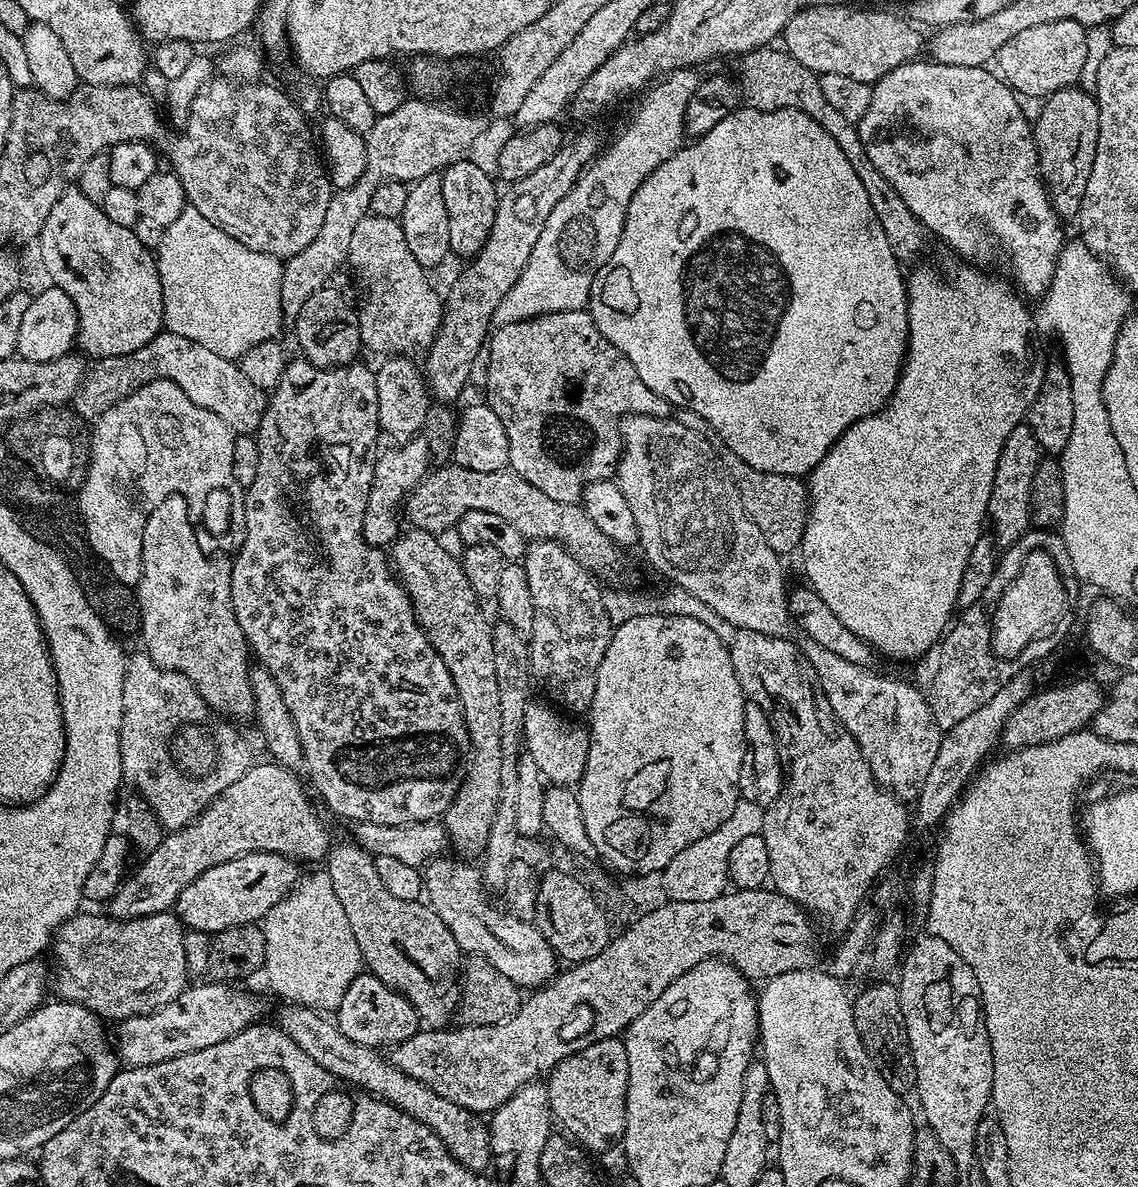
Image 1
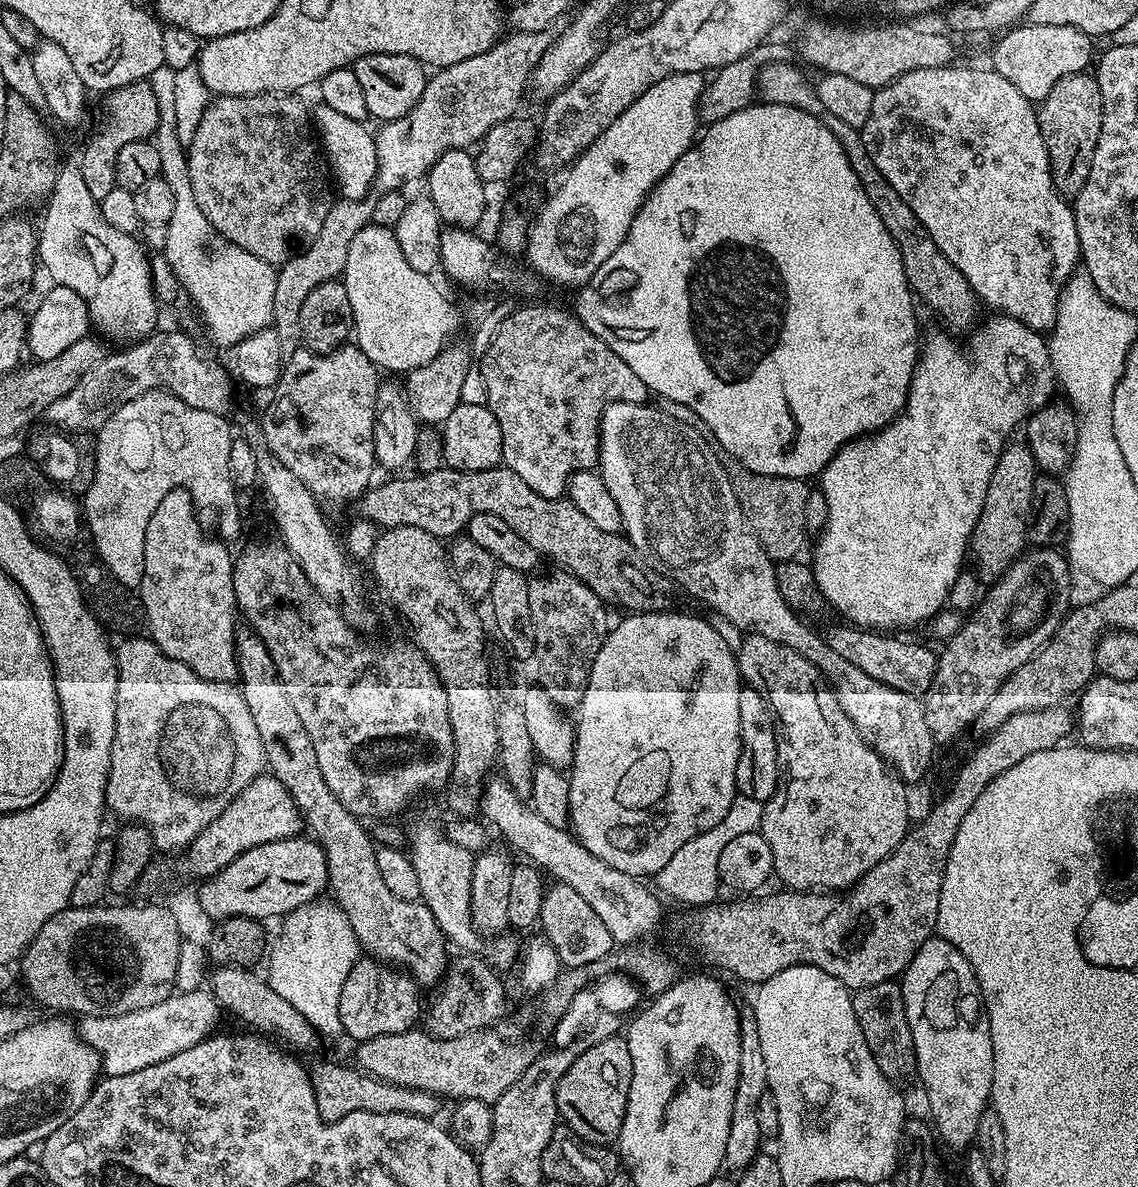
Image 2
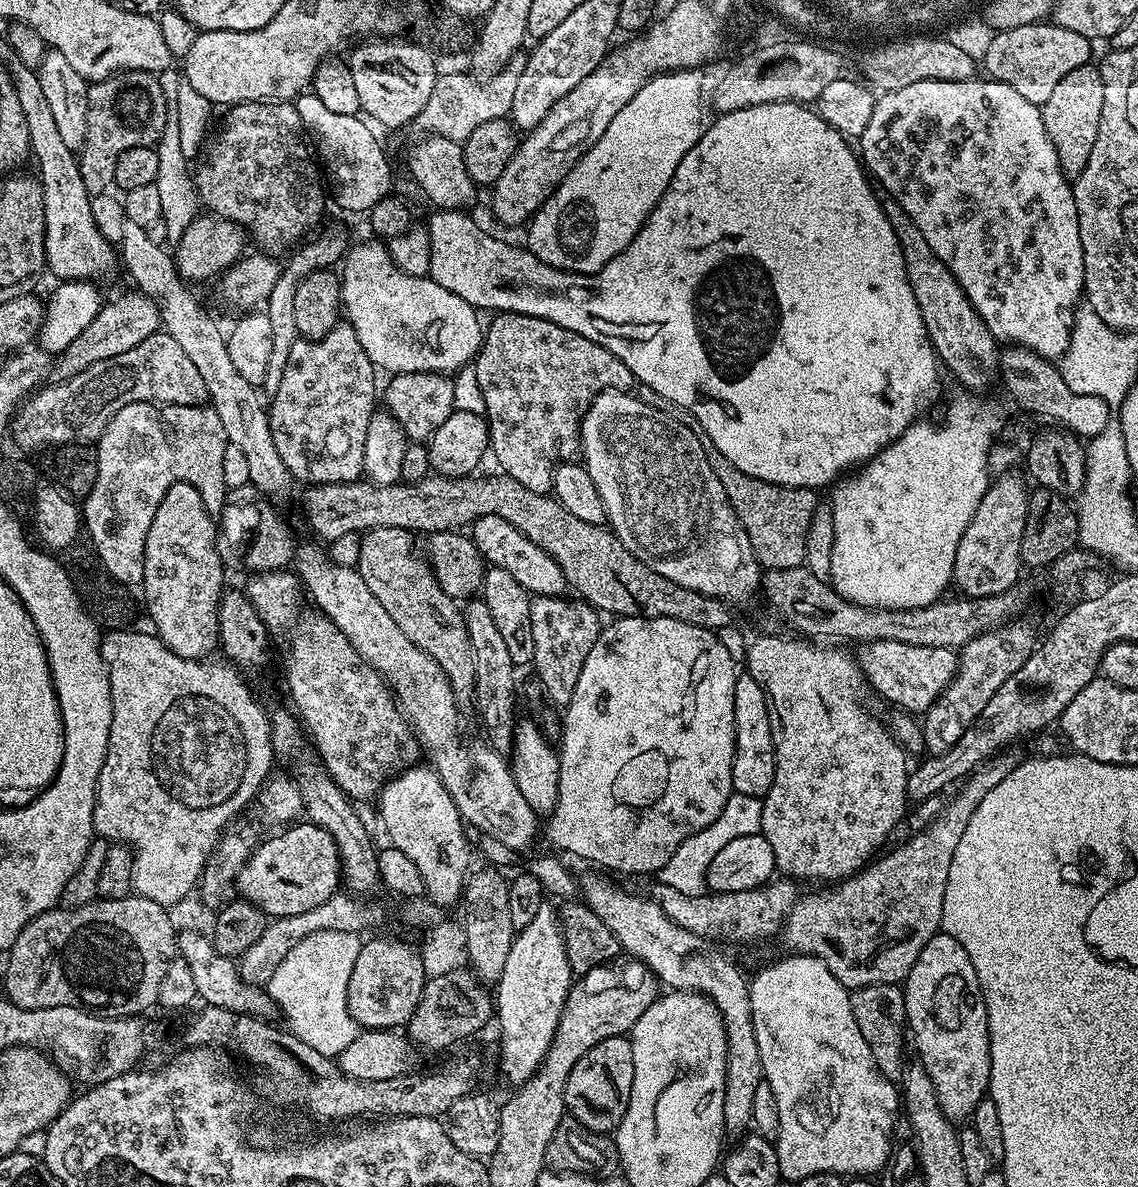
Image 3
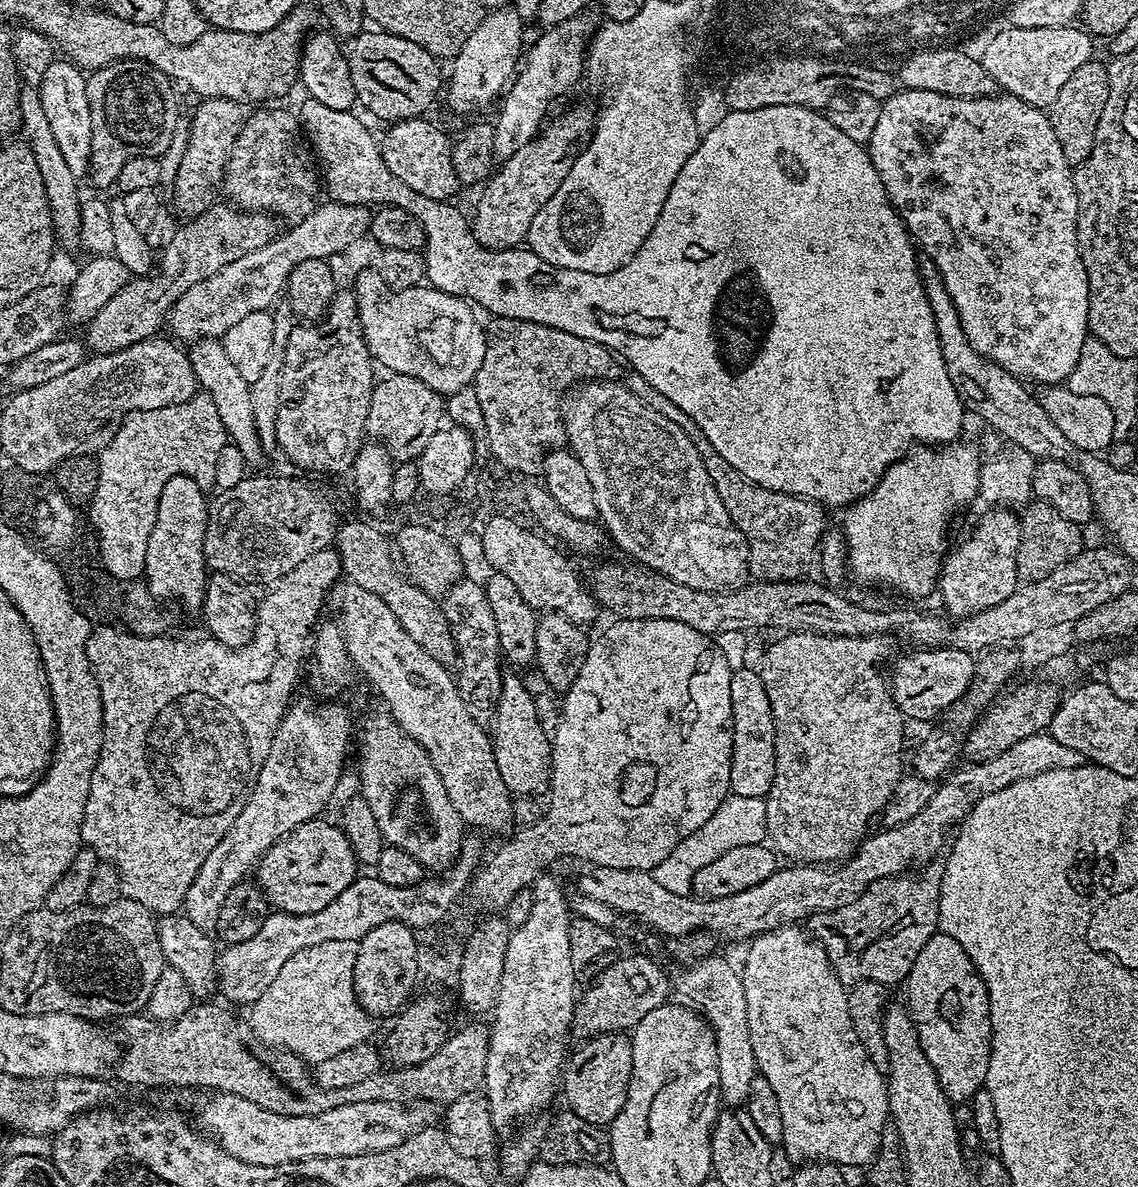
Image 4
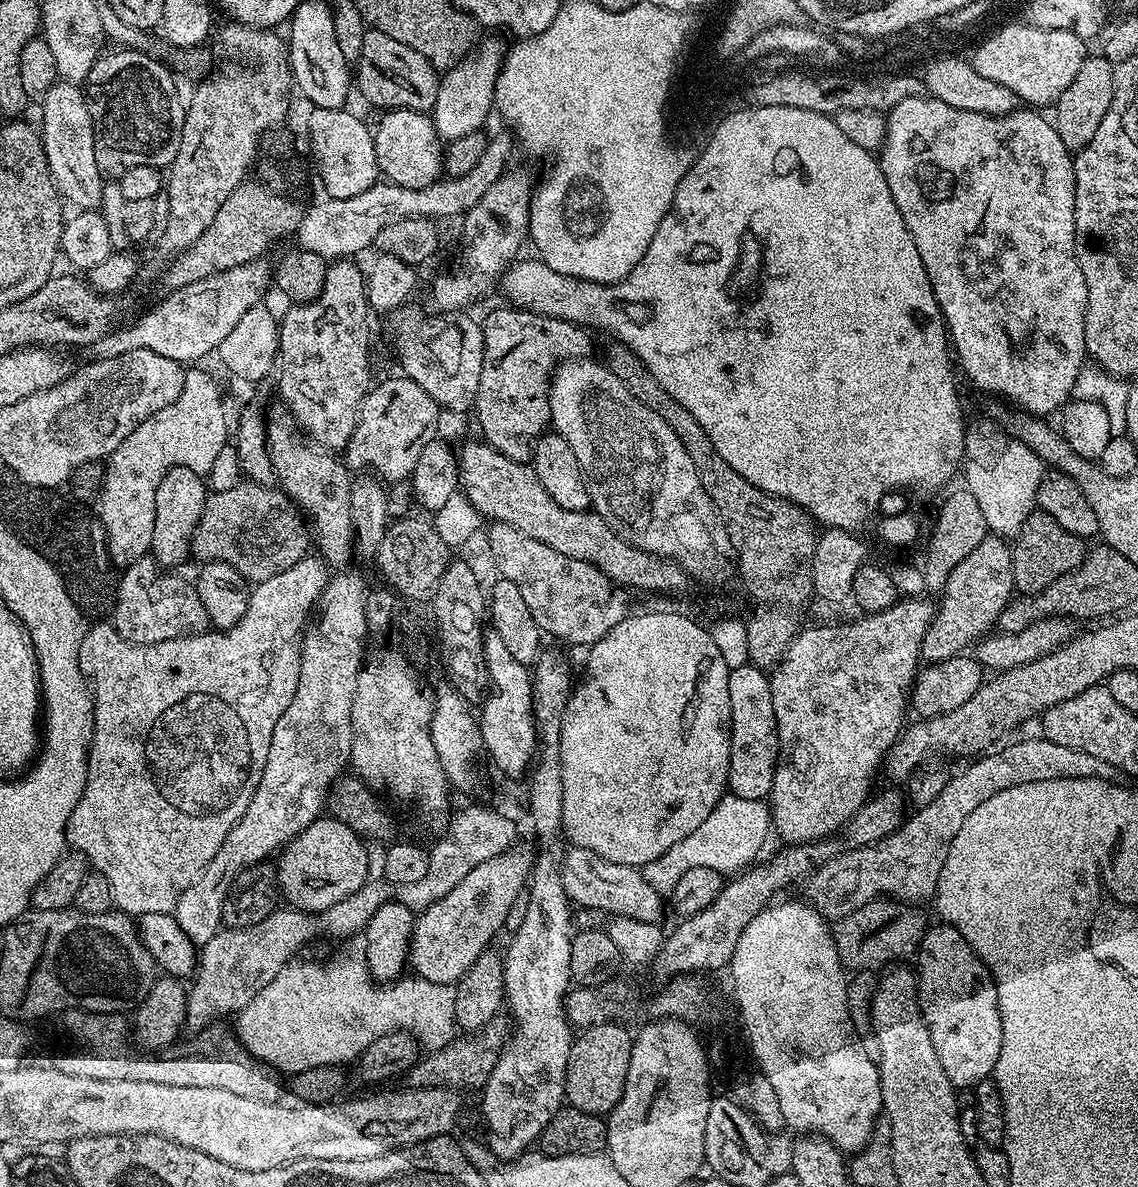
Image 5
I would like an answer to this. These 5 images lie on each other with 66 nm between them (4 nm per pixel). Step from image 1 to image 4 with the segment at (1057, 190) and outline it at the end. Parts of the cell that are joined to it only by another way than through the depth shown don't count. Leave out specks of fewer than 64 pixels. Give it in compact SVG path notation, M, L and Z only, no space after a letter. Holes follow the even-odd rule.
M1099 59L1087 60L1074 74L1070 74L1070 79L1064 83L1062 90L1058 90L1058 98L1050 106L1048 121L1054 126L1054 135L1058 137L1058 143L1062 145L1062 154L1066 154L1069 164L1075 166L1088 157L1090 150L1094 150L1094 134L1098 130L1098 118L1102 118L1102 110L1106 106L1108 97L1108 69L1103 63L1099 64Z

